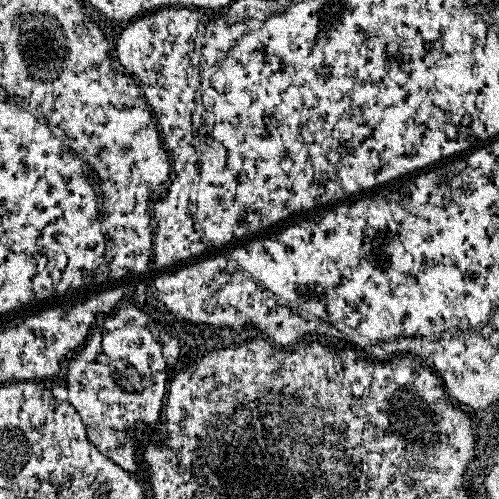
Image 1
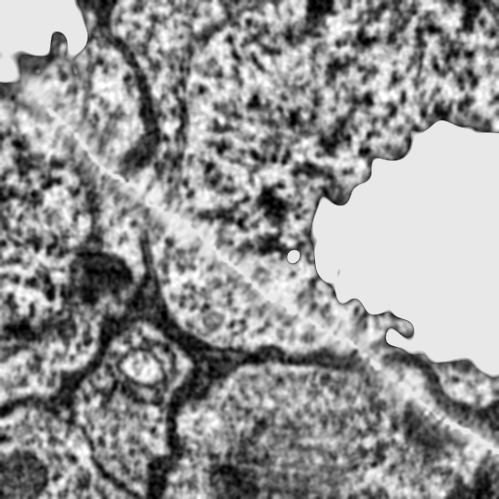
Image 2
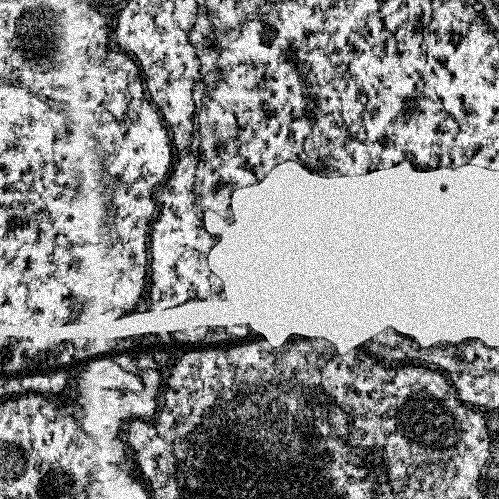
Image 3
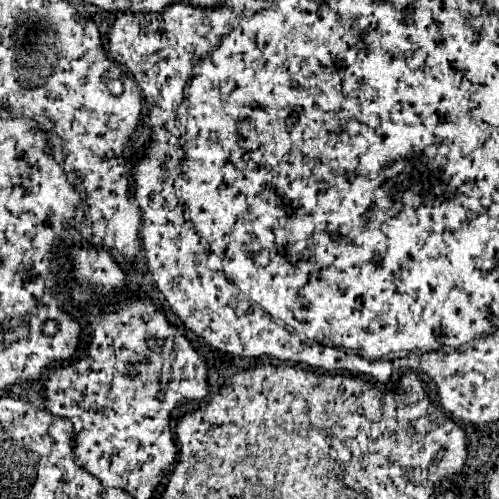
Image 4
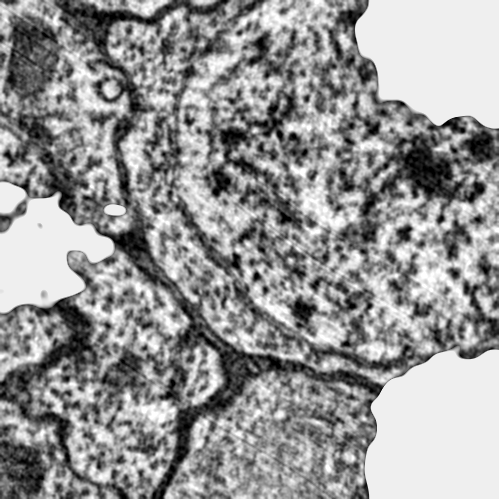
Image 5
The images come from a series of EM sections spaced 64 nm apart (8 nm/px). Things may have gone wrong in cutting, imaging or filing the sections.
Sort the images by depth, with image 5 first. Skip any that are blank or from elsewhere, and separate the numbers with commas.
5, 4, 2, 1, 3

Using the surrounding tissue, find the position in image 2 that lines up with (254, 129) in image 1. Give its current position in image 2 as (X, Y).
(244, 109)

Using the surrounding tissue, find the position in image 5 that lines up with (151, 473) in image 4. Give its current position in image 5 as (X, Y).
(151, 470)

